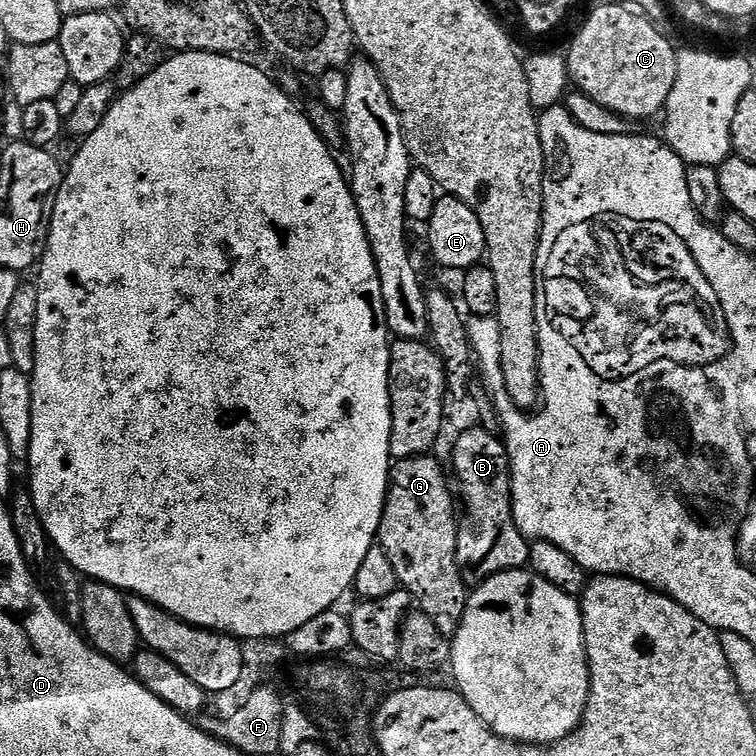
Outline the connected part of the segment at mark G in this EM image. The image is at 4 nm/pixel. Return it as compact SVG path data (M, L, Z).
M432 454L411 456L409 460L393 463L378 544L394 566L399 587L412 596L419 611L424 612L442 634L451 638L460 628L470 588L462 578L456 557L458 527L452 496L448 493L450 480L446 472L444 477L434 457Z

